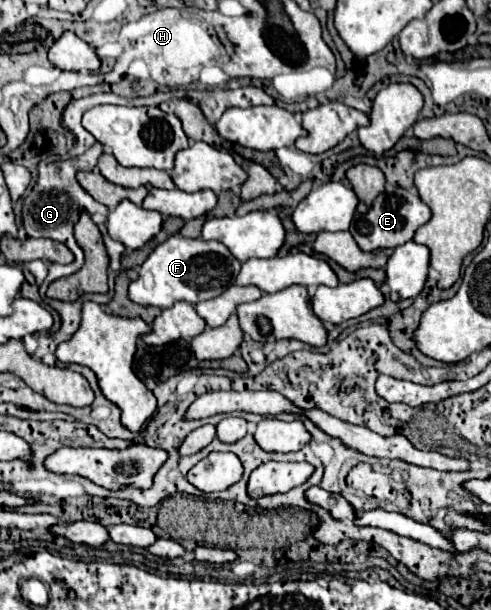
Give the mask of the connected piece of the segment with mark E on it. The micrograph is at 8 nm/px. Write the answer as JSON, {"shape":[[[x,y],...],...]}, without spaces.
{"shape":[[[396,187],[392,193],[380,193],[364,215],[358,215],[350,225],[350,233],[364,251],[374,251],[380,247],[398,247],[414,237],[414,231],[430,221],[430,207],[414,191]]]}

